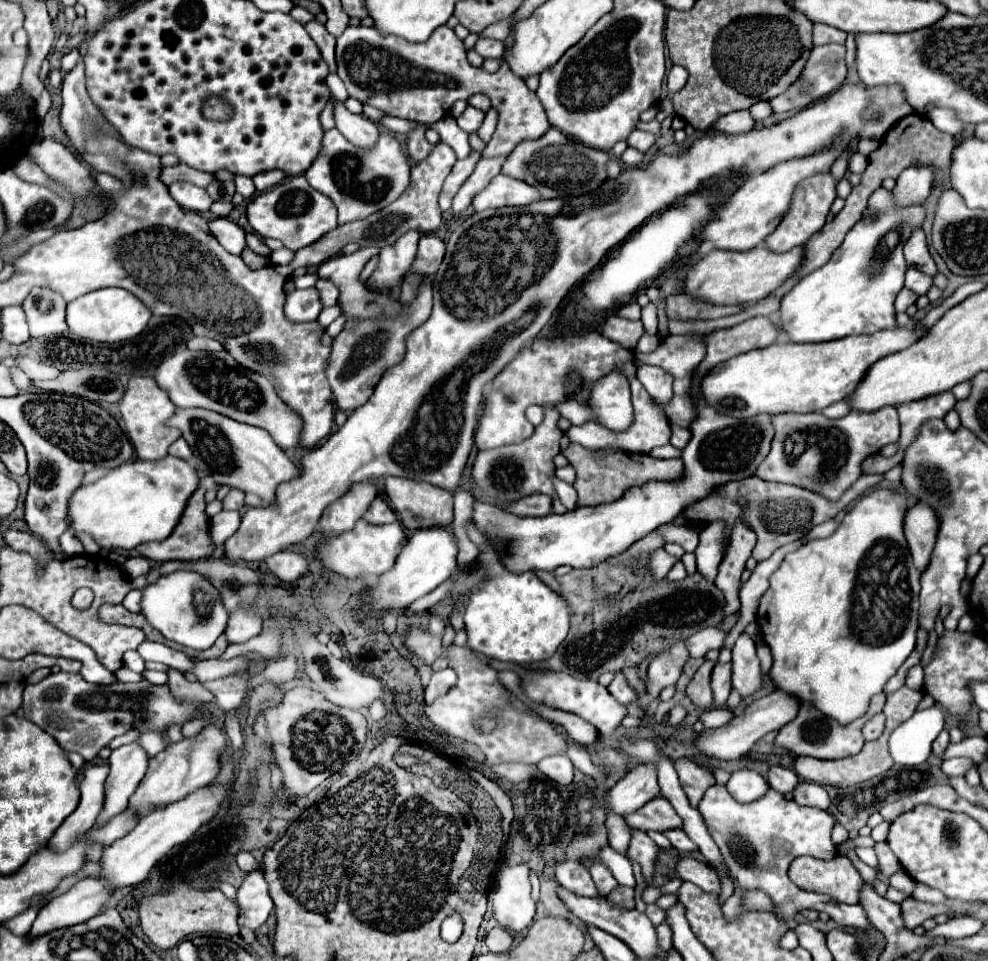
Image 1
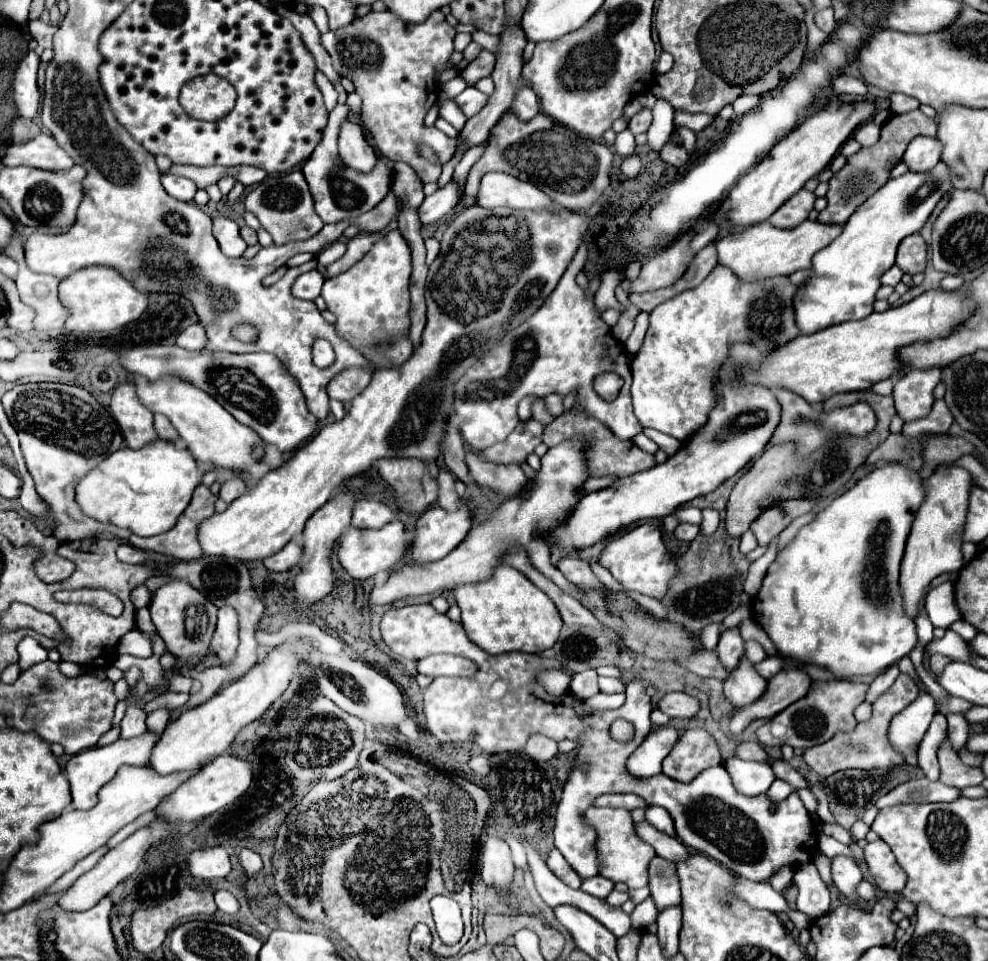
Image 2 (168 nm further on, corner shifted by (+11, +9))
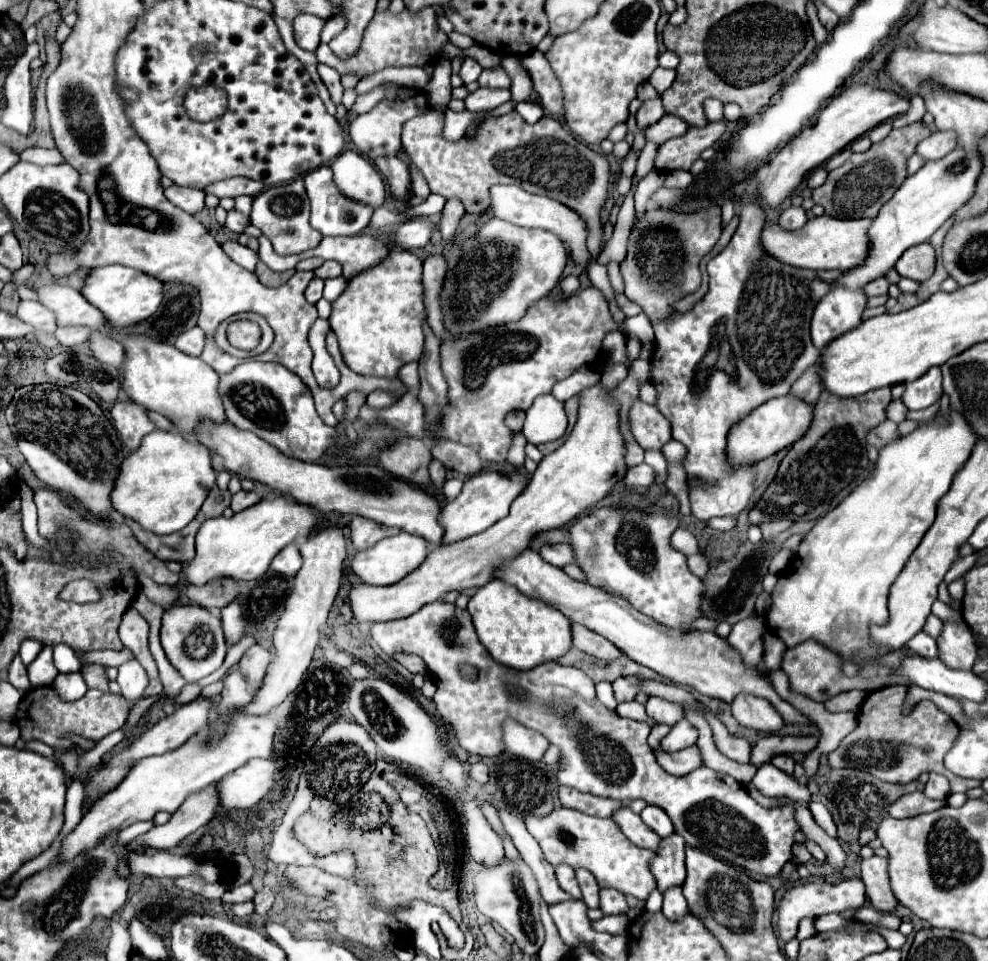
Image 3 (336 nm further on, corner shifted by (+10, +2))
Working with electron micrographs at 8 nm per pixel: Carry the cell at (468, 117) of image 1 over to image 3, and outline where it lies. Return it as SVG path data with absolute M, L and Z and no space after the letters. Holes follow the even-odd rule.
M479 88L475 92L471 92L465 98L465 106L469 112L489 112L497 106L501 106L503 102L511 100L511 92L509 90L489 90L489 88Z

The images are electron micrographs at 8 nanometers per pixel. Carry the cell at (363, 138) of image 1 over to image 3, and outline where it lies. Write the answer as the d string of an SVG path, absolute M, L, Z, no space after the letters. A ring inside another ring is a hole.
M355 150L341 152L331 162L335 184L339 190L357 202L365 202L373 208L379 208L385 200L385 184L375 166L361 158Z

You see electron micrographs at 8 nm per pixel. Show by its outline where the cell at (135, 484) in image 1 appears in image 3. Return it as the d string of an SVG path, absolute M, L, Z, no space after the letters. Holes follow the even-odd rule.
M155 430L153 434L147 434L141 446L121 462L121 474L117 474L117 482L113 484L111 502L113 502L113 508L121 512L125 518L135 520L137 524L141 524L145 530L153 534L167 536L183 530L197 516L209 490L215 486L215 478L217 474L211 468L209 450L203 444L189 442L179 432Z

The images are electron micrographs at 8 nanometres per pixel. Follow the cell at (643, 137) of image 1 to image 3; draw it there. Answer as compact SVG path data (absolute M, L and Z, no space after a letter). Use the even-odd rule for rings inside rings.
M647 100L643 102L643 106L639 108L637 112L637 128L643 132L645 128L649 128L653 122L659 122L661 116L665 114L663 106L661 106L661 100Z

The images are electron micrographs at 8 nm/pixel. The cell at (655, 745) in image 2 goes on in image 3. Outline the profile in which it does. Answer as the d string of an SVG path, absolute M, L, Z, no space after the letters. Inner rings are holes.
M683 718L679 720L671 732L661 740L661 750L663 752L677 752L681 748L693 746L697 742L697 730Z

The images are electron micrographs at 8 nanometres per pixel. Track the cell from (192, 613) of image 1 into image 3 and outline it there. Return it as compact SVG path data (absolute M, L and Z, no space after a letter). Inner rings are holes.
M173 606L161 618L161 644L169 662L181 672L187 682L197 682L213 674L225 658L227 646L221 622L209 610L199 606Z

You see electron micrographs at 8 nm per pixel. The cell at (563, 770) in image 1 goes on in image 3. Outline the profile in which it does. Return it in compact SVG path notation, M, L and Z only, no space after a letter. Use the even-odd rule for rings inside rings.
M507 720L505 722L505 746L507 746L507 752L519 758L537 762L543 758L545 750L549 748L549 740L539 732L533 732L513 720Z

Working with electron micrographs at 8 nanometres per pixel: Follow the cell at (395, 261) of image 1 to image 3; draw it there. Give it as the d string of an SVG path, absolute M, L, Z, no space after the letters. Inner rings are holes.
M391 248L377 266L353 276L345 292L333 302L329 324L337 334L345 364L353 372L395 378L403 364L419 360L423 350L421 322L425 318L421 272L419 256Z

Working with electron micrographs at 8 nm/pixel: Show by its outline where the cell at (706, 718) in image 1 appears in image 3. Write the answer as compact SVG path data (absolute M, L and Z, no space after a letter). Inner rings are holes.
M651 696L645 704L645 710L647 710L647 716L655 722L663 722L663 724L669 724L673 726L675 722L679 722L683 718L683 710L681 706L673 706L671 702L665 702L661 698L655 698Z

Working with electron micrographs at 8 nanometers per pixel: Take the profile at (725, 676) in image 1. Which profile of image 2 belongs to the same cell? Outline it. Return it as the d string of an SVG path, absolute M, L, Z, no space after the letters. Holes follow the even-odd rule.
M738 627L722 631L720 643L716 647L716 653L718 653L720 661L728 669L734 669L740 663L740 659L744 657L744 639L740 637L740 629Z

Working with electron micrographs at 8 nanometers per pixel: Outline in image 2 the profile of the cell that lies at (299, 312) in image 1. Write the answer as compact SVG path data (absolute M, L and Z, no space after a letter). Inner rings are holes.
M308 271L304 275L300 275L292 287L292 293L294 297L298 299L308 299L308 301L314 301L318 295L320 295L320 289L322 289L322 283L324 283L324 277L320 275L320 271Z

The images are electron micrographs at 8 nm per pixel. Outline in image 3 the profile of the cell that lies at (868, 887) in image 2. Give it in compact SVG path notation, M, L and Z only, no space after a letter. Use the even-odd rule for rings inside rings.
M859 878L853 880L843 880L839 884L829 884L829 882L807 882L801 886L793 886L791 890L787 890L787 894L783 896L777 912L779 912L779 938L783 942L795 938L797 934L797 926L799 920L809 916L809 918L817 918L821 914L829 914L829 912L853 912L859 910L863 904L867 902L867 894L865 894L865 886Z

